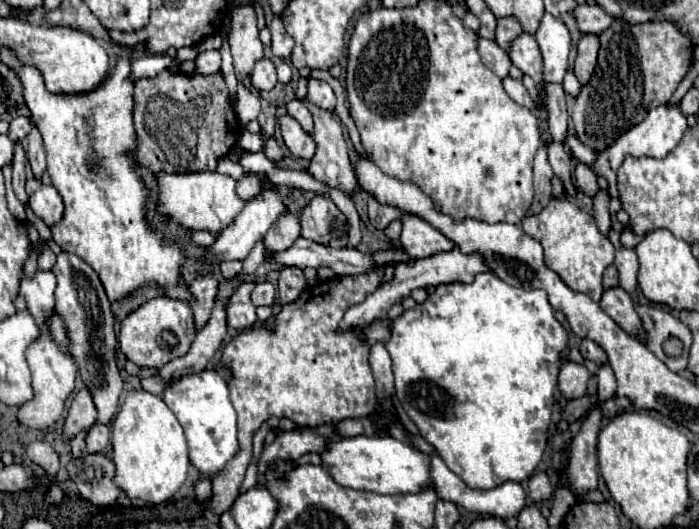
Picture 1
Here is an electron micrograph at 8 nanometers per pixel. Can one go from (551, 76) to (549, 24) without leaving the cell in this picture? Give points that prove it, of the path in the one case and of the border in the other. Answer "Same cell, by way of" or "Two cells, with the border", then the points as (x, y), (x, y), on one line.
Same cell, by way of (557, 73)

